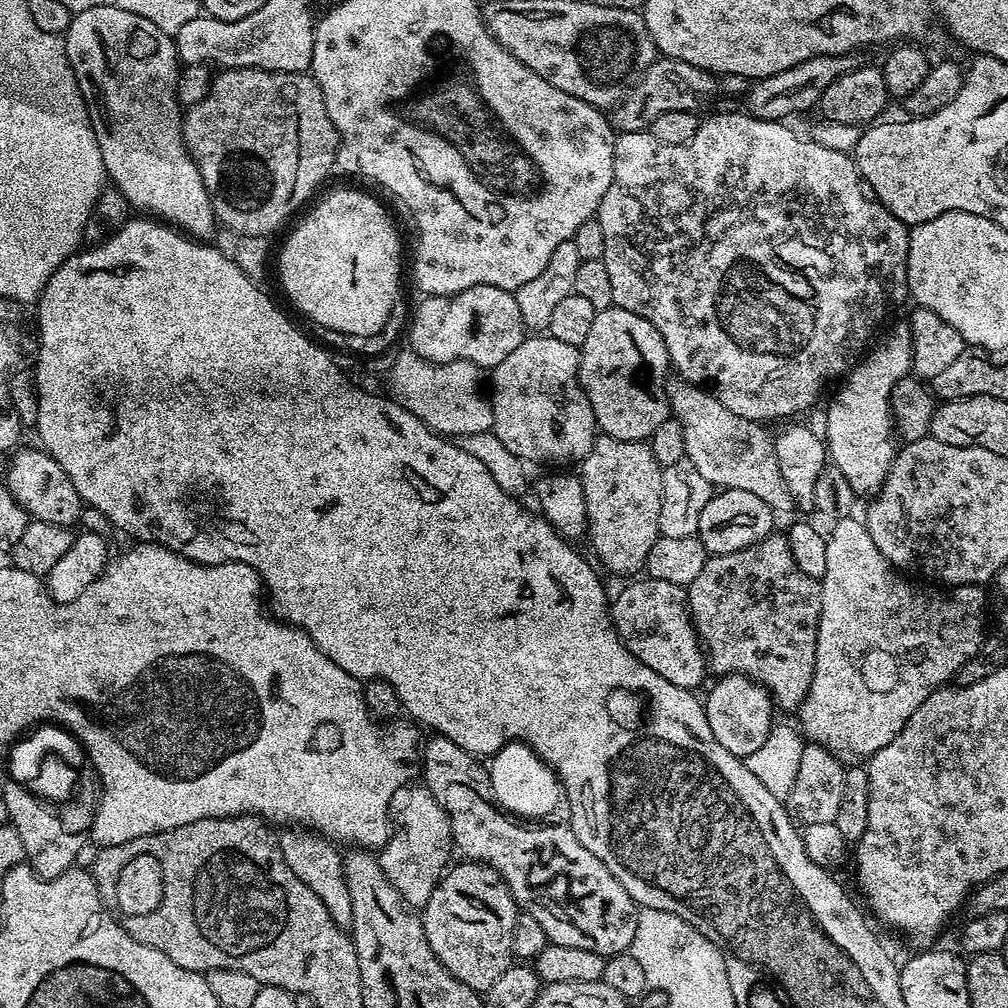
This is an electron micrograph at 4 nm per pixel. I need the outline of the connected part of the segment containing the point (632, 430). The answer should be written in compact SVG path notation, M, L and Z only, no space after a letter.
M615 306L597 311L594 323L580 350L580 387L590 398L596 427L601 433L619 440L647 441L670 419L669 385L664 384L664 368L644 360L640 348L663 349L662 334L646 316Z

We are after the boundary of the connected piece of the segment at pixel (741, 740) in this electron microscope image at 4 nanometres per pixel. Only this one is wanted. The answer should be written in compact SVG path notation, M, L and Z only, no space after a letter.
M749 676L719 677L717 684L708 692L708 697L703 697L706 722L710 722L710 730L714 730L714 738L730 750L730 754L738 757L749 756L766 742L770 730L774 726L772 712L774 713L774 701L768 695L761 684L757 684Z

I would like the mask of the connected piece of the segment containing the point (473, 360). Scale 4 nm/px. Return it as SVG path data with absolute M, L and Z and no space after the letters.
M470 286L470 290L462 290L453 296L424 296L421 304L417 306L416 313L412 316L412 325L406 328L406 336L408 332L408 340L411 351L421 356L423 360L430 361L431 364L445 364L446 362L454 362L455 360L465 360L471 364L475 364L481 370L491 370L498 366L498 362L502 362L502 358L506 358L506 354L510 354L513 350L518 350L518 346L526 339L526 329L522 322L522 314L518 310L518 302L513 293L502 290L498 286Z

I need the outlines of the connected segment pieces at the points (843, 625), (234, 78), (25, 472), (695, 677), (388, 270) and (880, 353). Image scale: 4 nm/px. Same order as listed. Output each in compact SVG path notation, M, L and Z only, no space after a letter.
M855 515L847 516L835 521L831 525L832 529L826 532L826 574L820 580L820 597L822 598L822 610L818 618L818 642L816 643L816 653L814 654L814 678L810 682L810 690L806 698L802 701L798 709L800 724L798 728L801 733L811 743L822 746L830 750L845 766L856 766L867 761L869 756L874 755L882 746L894 742L906 726L910 714L930 698L930 694L936 688L945 687L955 677L956 671L964 665L966 661L975 656L981 655L985 647L984 640L984 612L986 616L986 592L978 584L958 584L949 587L947 590L936 588L915 588L912 584L907 584L905 577L897 569L893 568L889 560L874 546L874 538L870 538L870 530L864 525L863 519Z
M230 68L221 71L213 79L206 98L202 98L202 102L193 104L187 109L183 122L184 145L188 147L193 162L202 174L202 182L212 199L212 209L216 212L217 221L223 227L225 224L226 227L233 228L233 233L242 236L268 236L287 218L288 212L299 213L313 199L312 191L327 178L328 171L333 171L336 150L340 147L340 135L336 133L334 122L330 122L326 114L326 102L322 98L322 90L311 75L302 72L271 72L265 68Z
M24 448L11 453L6 473L6 483L10 494L28 512L33 520L50 522L54 526L72 528L81 523L82 501L78 490L74 490L74 482L58 466L58 462L48 452L36 448Z
M633 579L616 600L611 601L610 615L618 638L654 674L662 674L666 682L689 690L699 689L706 673L706 657L696 628L692 625L692 613L688 611L688 597L685 589L665 580Z
M340 188L318 200L303 213L304 221L289 234L288 241L280 248L280 284L292 299L293 306L314 323L321 324L324 330L347 336L378 334L378 330L382 330L382 326L386 326L386 322L397 311L396 299L400 296L400 236L387 210L364 192Z
M907 323L894 325L878 340L867 349L863 358L857 359L849 367L846 375L839 381L840 389L828 408L828 417L824 420L824 428L822 427L831 463L842 470L842 474L846 474L846 482L850 482L850 486L858 494L879 492L892 465L892 459L896 457L898 443L892 437L892 391L898 381L909 375L912 365L912 332Z

